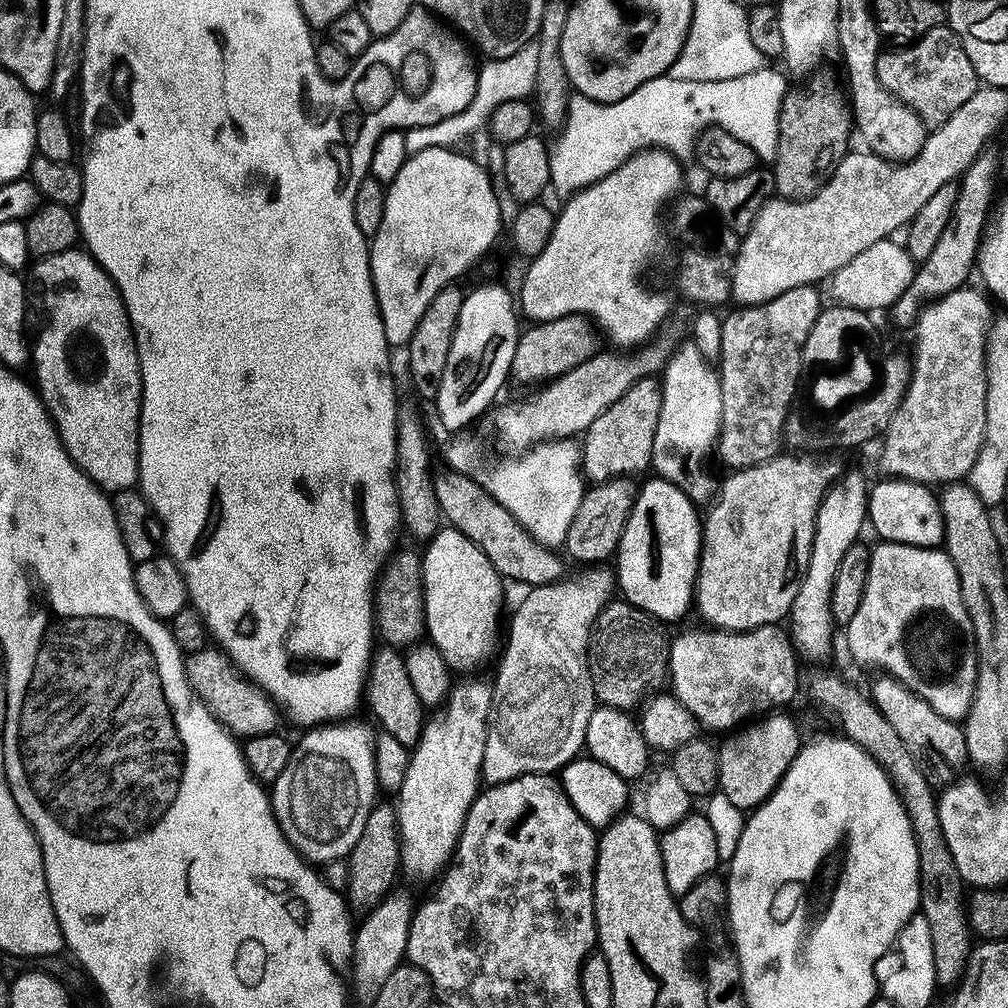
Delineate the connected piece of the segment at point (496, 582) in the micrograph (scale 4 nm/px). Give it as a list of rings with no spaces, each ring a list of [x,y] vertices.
[[[451,526],[441,527],[440,531],[427,541],[426,547],[423,549],[422,559],[424,562],[424,626],[426,629],[427,639],[437,648],[442,654],[442,658],[446,658],[448,667],[460,674],[472,674],[475,668],[480,668],[488,659],[497,653],[498,644],[496,648],[496,639],[501,639],[502,636],[502,620],[500,624],[500,607],[504,604],[504,585],[505,581],[502,579],[498,570],[491,564],[489,558],[482,552],[482,550],[474,544],[466,535],[459,532],[458,529]]]

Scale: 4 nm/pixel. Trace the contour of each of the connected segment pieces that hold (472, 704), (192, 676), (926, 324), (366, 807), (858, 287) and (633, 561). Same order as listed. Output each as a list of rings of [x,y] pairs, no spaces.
[[[464,678],[464,680],[455,685],[452,691],[449,692],[447,700],[444,701],[442,707],[435,713],[436,716],[427,721],[420,735],[420,740],[417,742],[415,748],[411,749],[408,757],[408,769],[406,770],[406,778],[402,778],[402,786],[398,789],[398,796],[400,798],[394,802],[396,809],[396,824],[400,827],[400,862],[405,873],[409,872],[412,876],[432,876],[443,873],[444,869],[448,867],[453,852],[456,851],[456,844],[460,841],[460,831],[464,828],[464,820],[468,816],[468,809],[471,808],[472,803],[475,802],[478,795],[478,789],[482,784],[482,777],[480,771],[482,770],[482,758],[486,754],[486,734],[488,733],[488,715],[492,709],[492,686],[486,679],[472,680],[476,678]]]
[[[209,646],[191,653],[184,661],[184,673],[196,696],[214,714],[214,718],[237,738],[261,736],[277,731],[281,726],[282,712],[272,697],[254,681],[248,679],[236,663],[219,647]]]
[[[972,287],[959,288],[941,300],[931,301],[914,325],[916,356],[911,357],[912,380],[900,409],[882,437],[884,449],[880,452],[880,468],[889,477],[913,480],[916,484],[947,486],[963,481],[978,458],[986,430],[988,333],[992,330],[994,315],[988,305],[989,297],[979,287]]]
[[[355,720],[337,721],[307,729],[302,734],[304,736],[299,742],[293,745],[291,762],[287,764],[286,769],[282,770],[282,774],[280,774],[270,786],[269,800],[276,821],[278,821],[284,835],[287,836],[288,841],[290,841],[292,848],[295,849],[304,860],[307,860],[308,863],[314,866],[321,866],[320,864],[338,859],[341,861],[348,856],[350,850],[354,848],[354,843],[358,842],[358,839],[361,838],[363,827],[366,826],[366,819],[369,817],[370,813],[372,813],[372,809],[375,808],[378,798],[376,797],[376,792],[378,793],[379,780],[376,772],[374,735],[372,736],[371,730],[366,725],[354,721]]]
[[[895,239],[879,240],[874,246],[866,246],[862,254],[850,258],[830,277],[832,296],[837,305],[857,308],[863,312],[875,313],[875,308],[891,309],[892,303],[910,286],[916,276],[917,265],[903,243],[895,244]]]
[[[651,479],[639,485],[636,501],[622,530],[620,546],[614,557],[614,580],[619,595],[634,607],[641,608],[647,616],[660,622],[680,620],[694,604],[696,574],[700,571],[702,516],[696,513],[699,512],[697,505],[678,486],[669,480]]]

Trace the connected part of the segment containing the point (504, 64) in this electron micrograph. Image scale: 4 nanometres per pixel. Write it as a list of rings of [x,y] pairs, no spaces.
[[[533,42],[522,46],[522,50],[514,50],[514,54],[510,54],[506,58],[485,59],[484,66],[480,66],[477,71],[474,98],[467,107],[456,115],[440,120],[437,124],[407,129],[404,136],[408,152],[411,154],[418,150],[459,145],[458,142],[462,138],[478,131],[481,127],[483,129],[489,123],[493,111],[504,102],[529,97],[534,90],[538,67],[538,48],[538,44]]]

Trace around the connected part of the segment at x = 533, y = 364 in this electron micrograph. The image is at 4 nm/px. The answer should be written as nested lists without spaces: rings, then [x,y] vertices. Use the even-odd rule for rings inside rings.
[[[566,315],[558,319],[539,321],[528,327],[521,331],[511,362],[509,377],[514,384],[551,381],[563,373],[568,373],[574,366],[588,361],[598,350],[597,333],[587,316]]]

